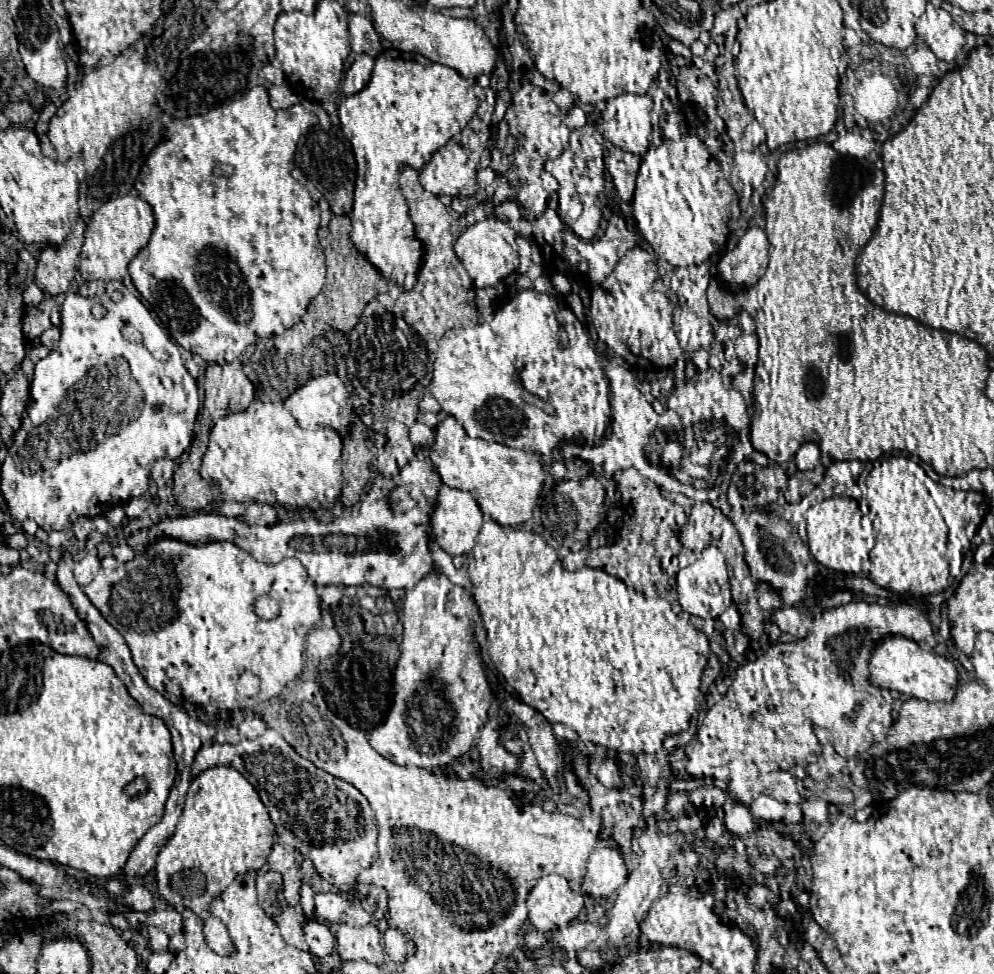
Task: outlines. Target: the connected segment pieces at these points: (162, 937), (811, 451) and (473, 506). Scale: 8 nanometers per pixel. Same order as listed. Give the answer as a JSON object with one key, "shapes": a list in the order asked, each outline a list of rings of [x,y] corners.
{"shapes":[[[[151,926],[149,936],[151,936],[151,950],[153,952],[163,952],[163,950],[169,948],[169,936],[161,928]]],[[[803,444],[801,450],[797,452],[797,468],[799,470],[811,470],[815,468],[815,464],[819,462],[819,456],[821,456],[821,450],[819,450],[819,444]]],[[[439,486],[439,496],[437,496],[437,506],[431,514],[431,536],[439,548],[445,552],[457,556],[457,554],[467,554],[475,542],[475,536],[483,524],[483,514],[481,508],[471,492],[449,488],[449,486]]]]}

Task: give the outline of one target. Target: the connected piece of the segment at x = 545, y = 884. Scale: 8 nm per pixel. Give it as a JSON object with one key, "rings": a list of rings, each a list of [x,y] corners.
{"rings":[[[543,876],[529,896],[529,920],[541,930],[563,928],[573,922],[585,906],[585,894],[577,882],[569,882],[563,876]]]}

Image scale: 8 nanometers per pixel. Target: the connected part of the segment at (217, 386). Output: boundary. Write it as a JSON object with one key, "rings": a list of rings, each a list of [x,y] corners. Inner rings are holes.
{"rings":[[[239,360],[209,364],[205,368],[203,416],[211,416],[211,426],[223,414],[247,410],[255,398],[255,388]]]}

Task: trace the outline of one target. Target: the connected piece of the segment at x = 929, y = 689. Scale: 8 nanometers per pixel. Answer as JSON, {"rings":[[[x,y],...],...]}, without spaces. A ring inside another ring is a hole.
{"rings":[[[887,636],[879,642],[869,660],[869,680],[875,684],[875,688],[897,690],[905,696],[927,702],[947,702],[955,694],[957,670],[951,660],[923,650],[919,644],[915,644],[915,640],[907,640],[905,636]]]}

